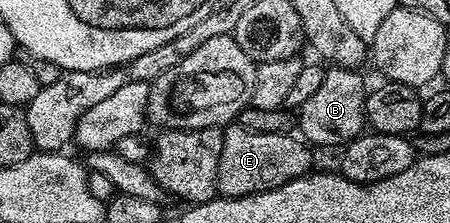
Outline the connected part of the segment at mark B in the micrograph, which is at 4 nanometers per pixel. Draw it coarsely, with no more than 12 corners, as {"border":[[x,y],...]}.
{"border":[[325,69],[298,108],[313,147],[343,148],[365,133],[359,69]]}

